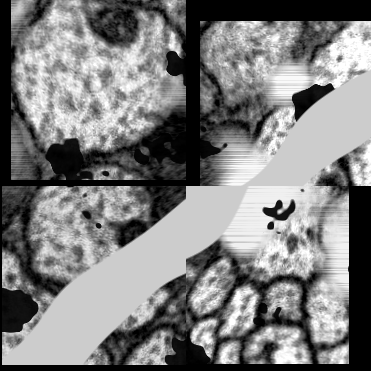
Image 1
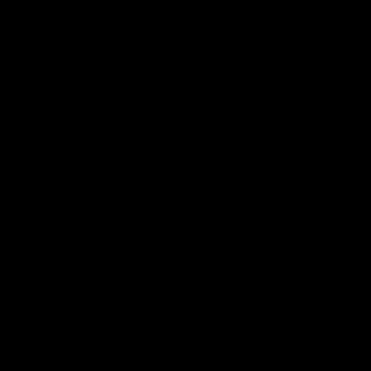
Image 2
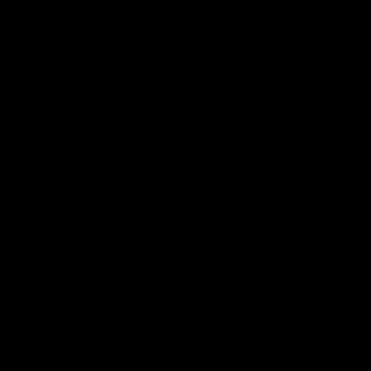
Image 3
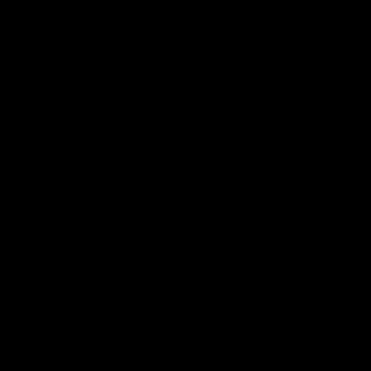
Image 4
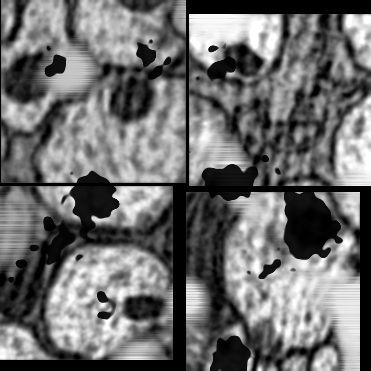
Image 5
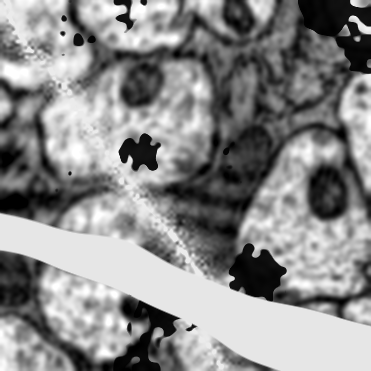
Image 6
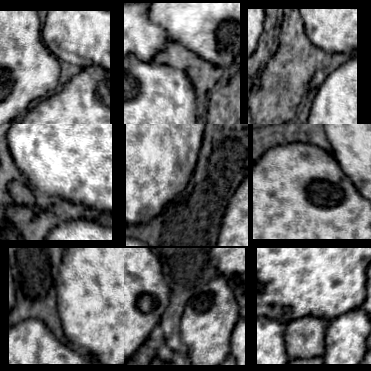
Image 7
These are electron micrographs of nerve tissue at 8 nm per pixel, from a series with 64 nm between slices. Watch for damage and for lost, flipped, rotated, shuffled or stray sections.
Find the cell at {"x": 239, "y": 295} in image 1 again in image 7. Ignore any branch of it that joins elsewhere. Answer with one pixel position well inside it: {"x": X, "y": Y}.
{"x": 264, "y": 340}

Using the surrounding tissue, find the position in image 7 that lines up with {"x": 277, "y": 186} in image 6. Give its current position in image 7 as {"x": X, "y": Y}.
{"x": 262, "y": 185}

